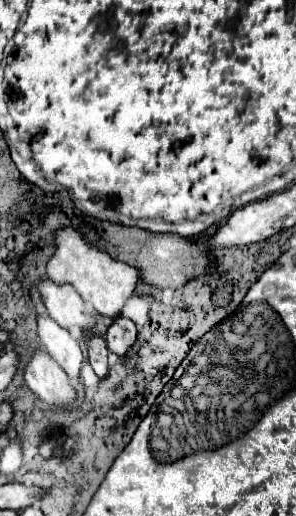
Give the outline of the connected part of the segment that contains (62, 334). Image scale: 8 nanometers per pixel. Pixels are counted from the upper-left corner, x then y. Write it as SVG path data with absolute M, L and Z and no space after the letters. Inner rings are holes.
M37 316L37 334L39 342L45 346L49 356L69 374L69 378L77 378L83 362L83 350L81 344L69 334L67 328L61 328L55 324L51 316Z

